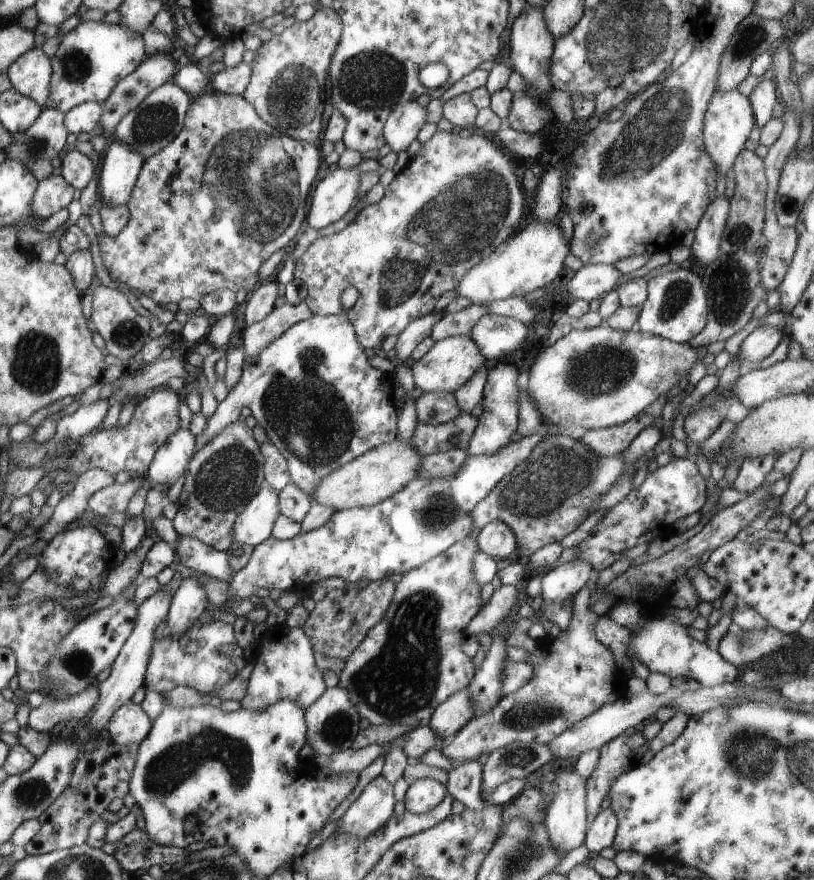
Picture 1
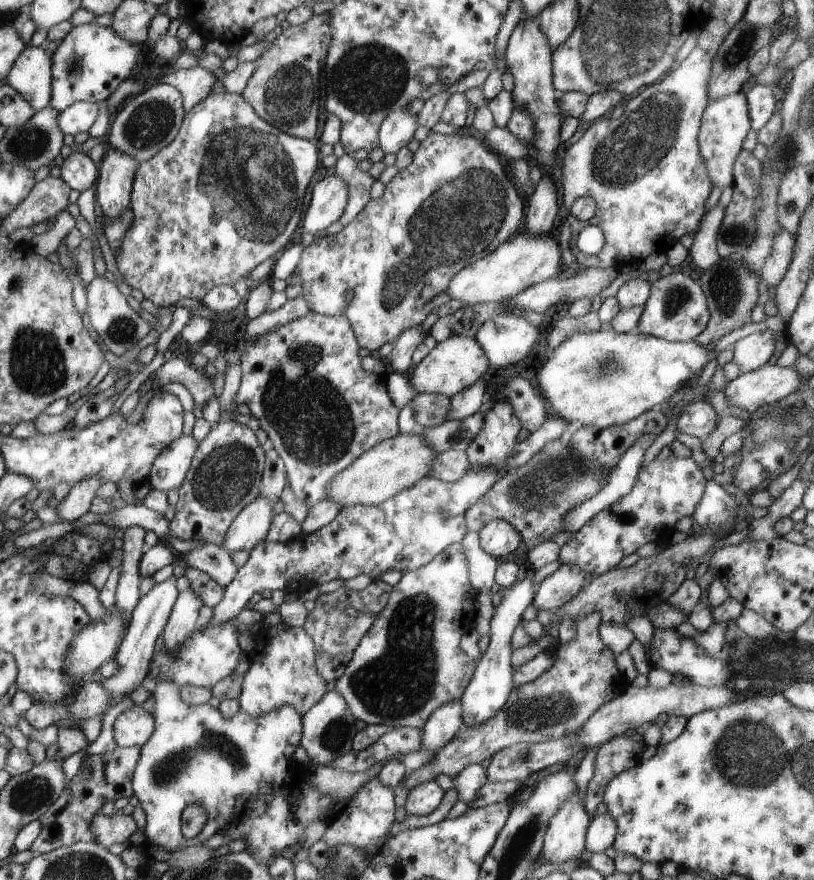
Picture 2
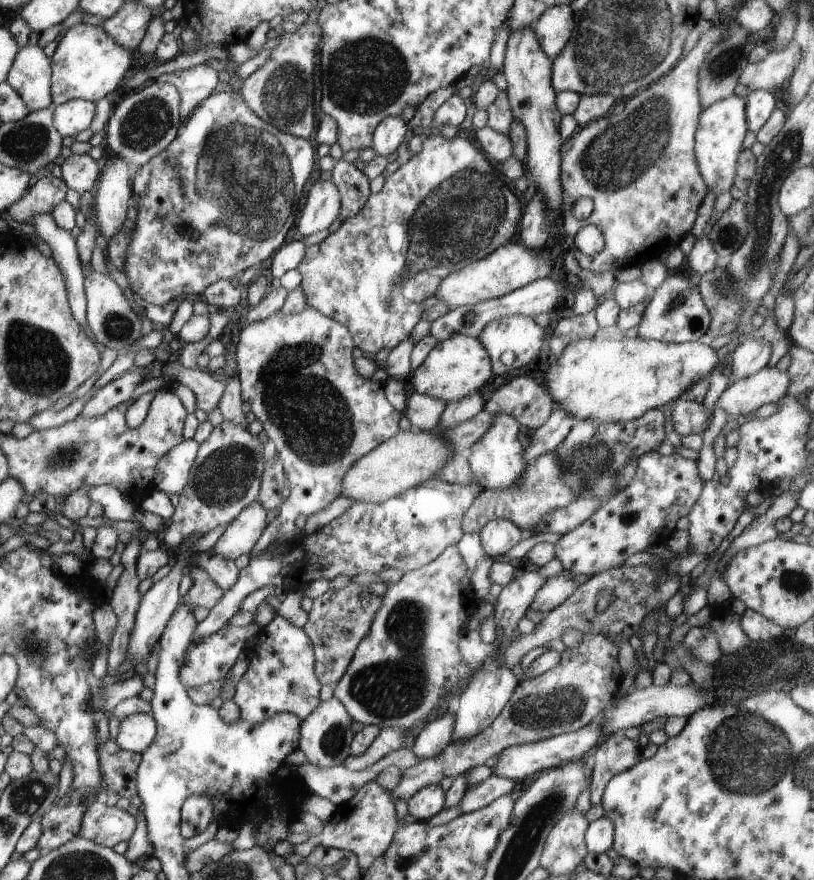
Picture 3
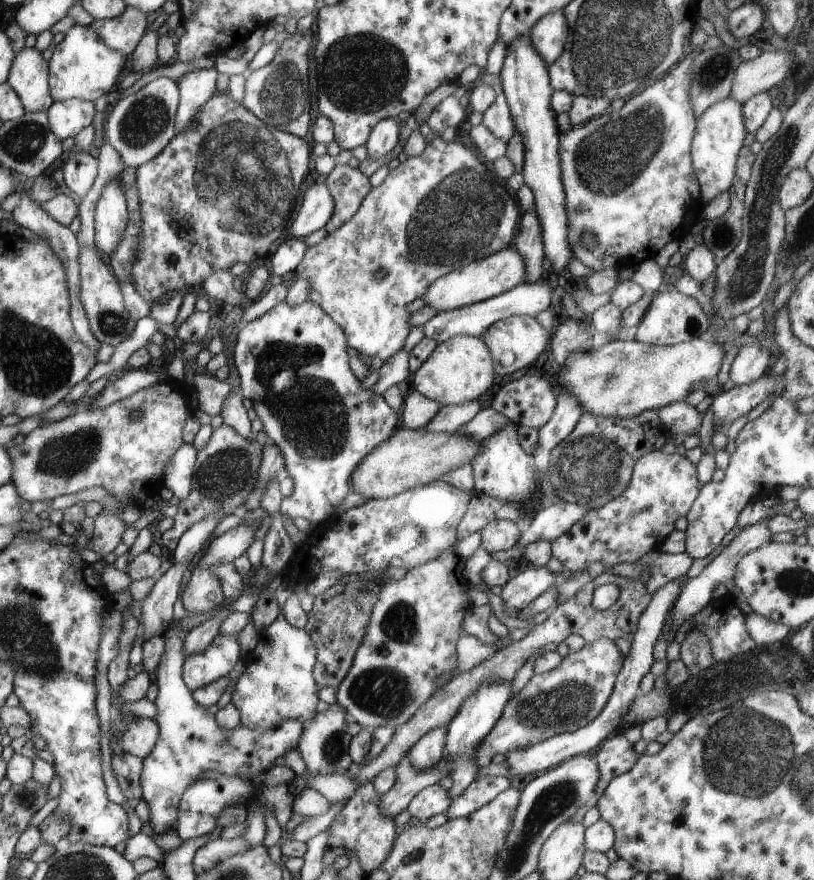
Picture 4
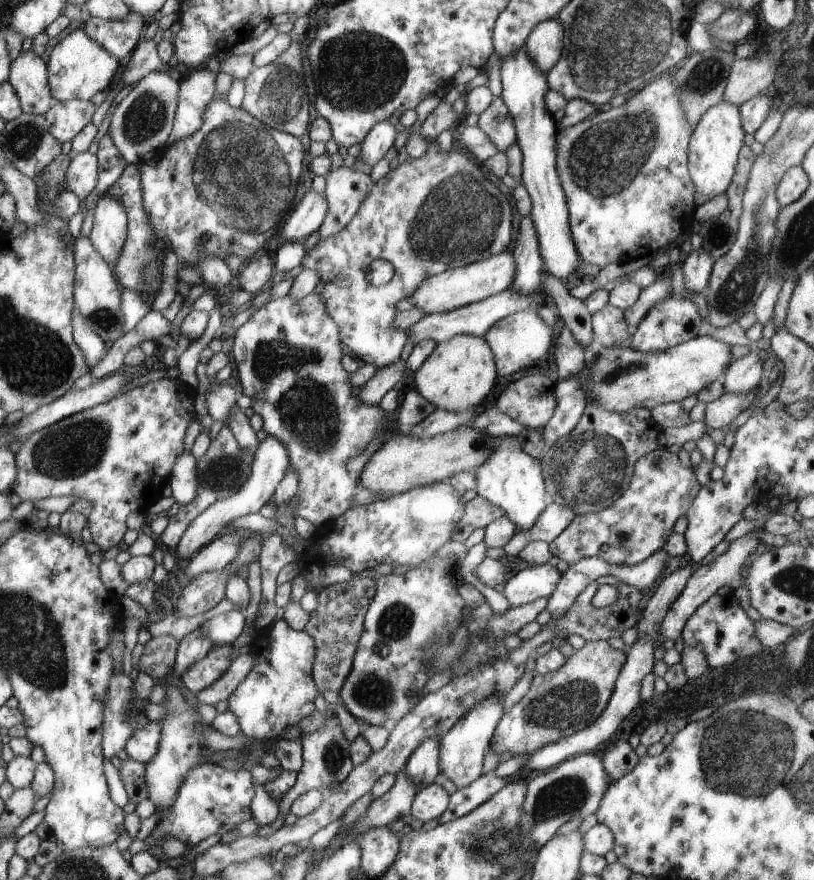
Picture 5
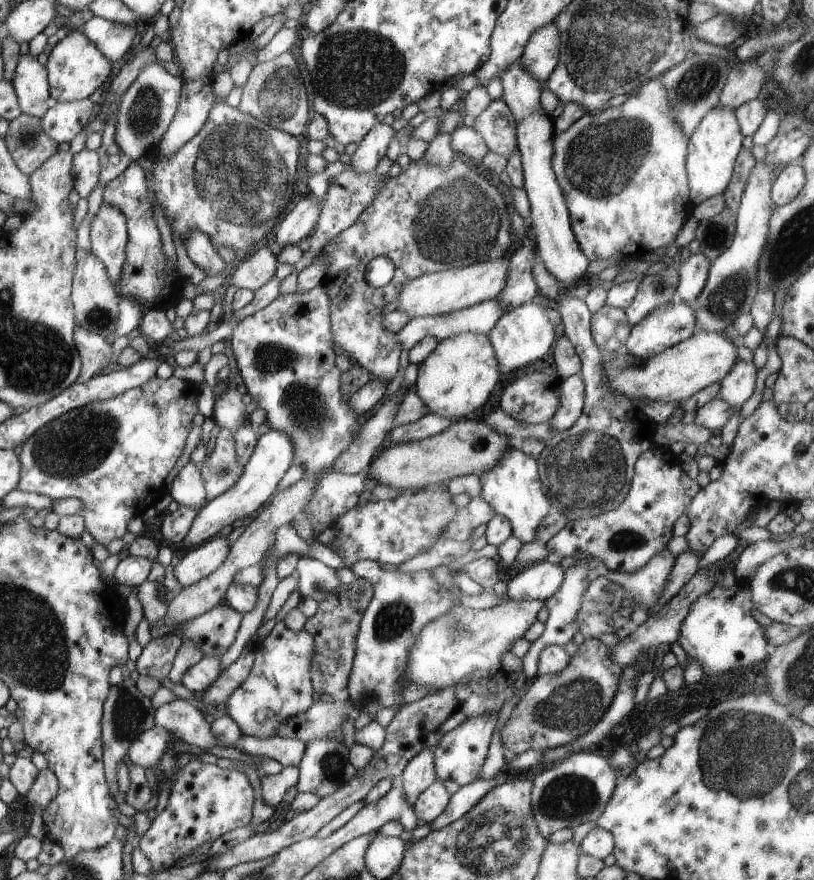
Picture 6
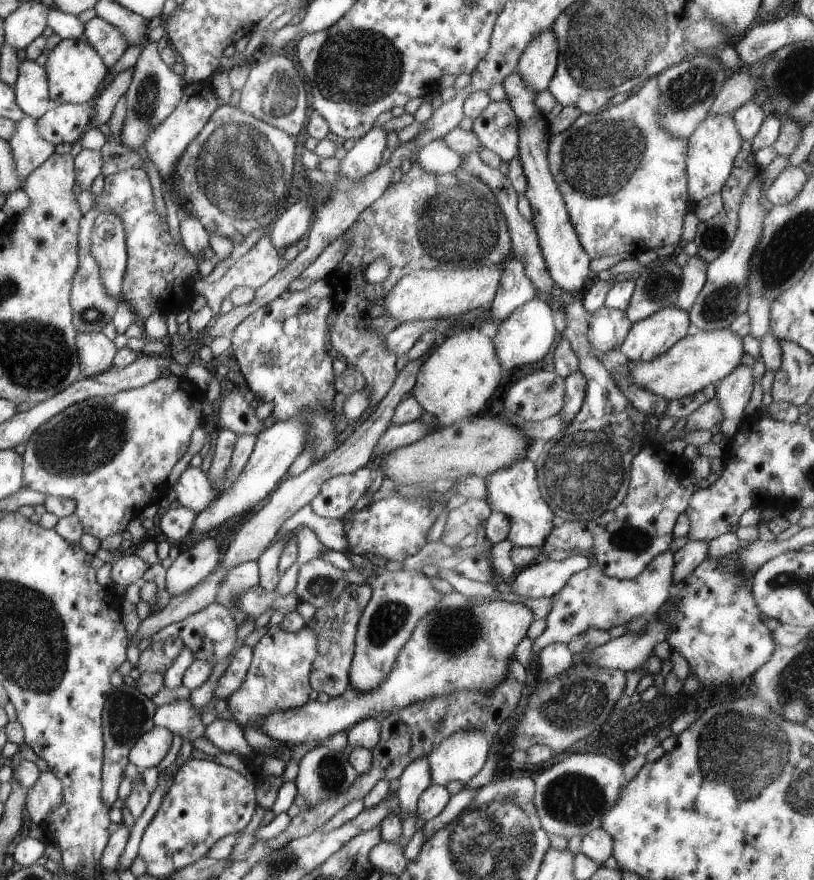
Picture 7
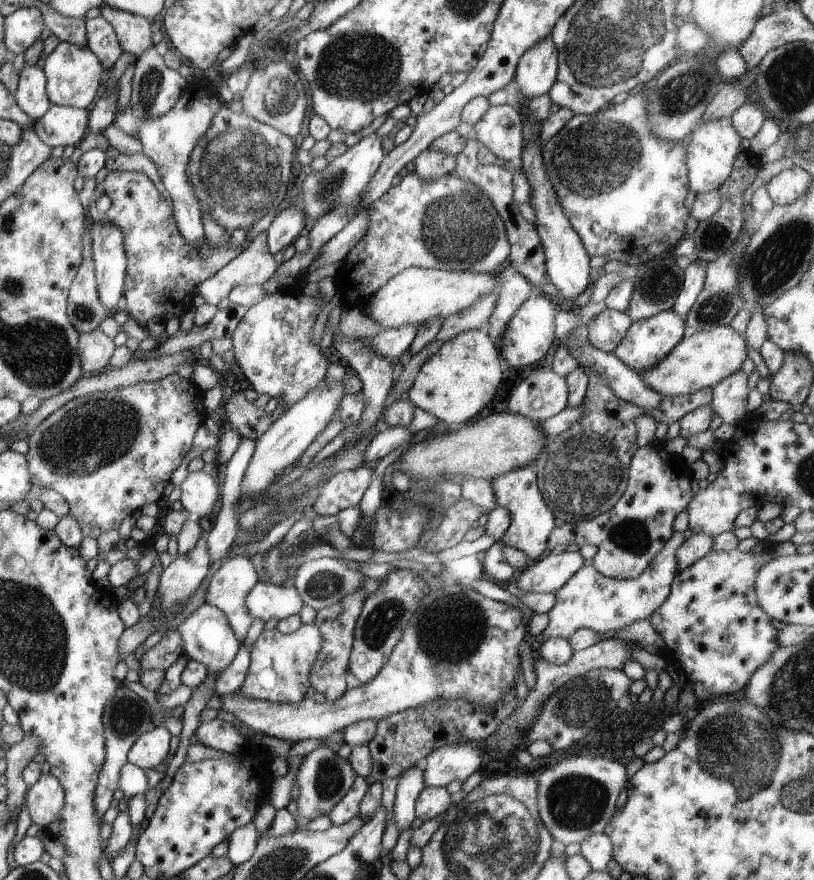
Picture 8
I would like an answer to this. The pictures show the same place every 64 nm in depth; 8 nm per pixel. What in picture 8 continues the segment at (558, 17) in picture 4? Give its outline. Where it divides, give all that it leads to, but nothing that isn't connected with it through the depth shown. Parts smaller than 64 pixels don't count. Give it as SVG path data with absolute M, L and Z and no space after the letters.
M548 36L525 50L516 65L513 81L525 100L545 95L555 83L558 59Z

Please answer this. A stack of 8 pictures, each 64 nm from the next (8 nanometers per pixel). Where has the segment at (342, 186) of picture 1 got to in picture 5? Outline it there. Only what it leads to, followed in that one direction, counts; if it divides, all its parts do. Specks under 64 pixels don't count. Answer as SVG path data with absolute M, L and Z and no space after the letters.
M309 189L297 206L281 220L277 232L285 242L305 240L313 232L317 232L324 220L327 204L323 193Z

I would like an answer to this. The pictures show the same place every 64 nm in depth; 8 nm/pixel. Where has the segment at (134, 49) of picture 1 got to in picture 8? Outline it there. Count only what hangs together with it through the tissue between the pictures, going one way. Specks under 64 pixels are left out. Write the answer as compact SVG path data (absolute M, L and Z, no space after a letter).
M61 41L43 62L42 72L46 84L45 93L50 105L88 109L93 105L95 94L102 80L99 60L85 47L77 47L67 41Z

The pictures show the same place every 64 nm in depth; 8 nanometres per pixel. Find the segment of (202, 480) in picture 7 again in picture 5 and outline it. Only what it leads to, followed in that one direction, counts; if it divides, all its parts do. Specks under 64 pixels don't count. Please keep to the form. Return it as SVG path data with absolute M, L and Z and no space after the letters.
M183 450L169 474L165 486L166 493L181 506L191 502L197 495L197 488L196 460L190 452Z

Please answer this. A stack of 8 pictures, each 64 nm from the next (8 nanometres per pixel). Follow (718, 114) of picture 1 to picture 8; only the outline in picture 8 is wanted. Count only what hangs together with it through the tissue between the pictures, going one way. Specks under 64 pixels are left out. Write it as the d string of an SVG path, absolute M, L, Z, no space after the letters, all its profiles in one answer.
M730 118L707 122L695 128L686 146L688 189L694 193L715 192L732 172L733 162L740 152L739 141L739 134L733 129Z

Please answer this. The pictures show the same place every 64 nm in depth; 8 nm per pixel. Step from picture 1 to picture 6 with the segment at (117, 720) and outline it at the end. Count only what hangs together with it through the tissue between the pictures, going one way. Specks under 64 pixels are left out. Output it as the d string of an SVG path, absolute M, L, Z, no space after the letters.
M154 725L131 742L126 753L126 761L143 769L156 766L168 746L169 736L167 730Z

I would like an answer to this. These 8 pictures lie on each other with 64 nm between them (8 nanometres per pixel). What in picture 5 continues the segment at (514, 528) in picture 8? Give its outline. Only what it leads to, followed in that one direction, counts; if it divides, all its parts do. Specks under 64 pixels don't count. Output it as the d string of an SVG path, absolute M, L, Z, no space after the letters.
M515 437L497 438L490 458L475 468L473 474L476 477L477 495L497 506L515 526L515 533L529 531L529 528L536 524L539 514L544 512L546 505L543 497L549 489L545 488L542 480L540 462L525 454Z

